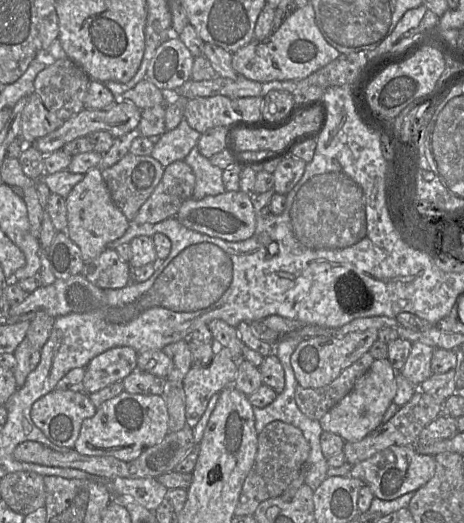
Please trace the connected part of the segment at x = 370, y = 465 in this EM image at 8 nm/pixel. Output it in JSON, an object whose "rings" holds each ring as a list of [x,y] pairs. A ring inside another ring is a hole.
{"rings":[[[390,446],[353,465],[350,477],[360,479],[376,498],[391,501],[409,492],[416,492],[433,477],[435,469],[435,458],[418,453],[415,446]]]}

